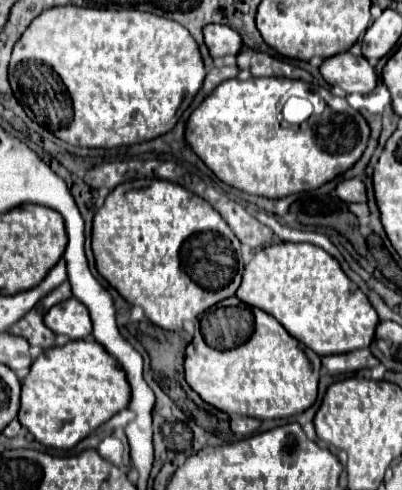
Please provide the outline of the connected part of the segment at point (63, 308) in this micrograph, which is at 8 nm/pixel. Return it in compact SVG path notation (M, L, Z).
M76 298L50 308L50 312L46 312L44 316L44 324L54 334L64 334L70 340L80 340L92 334L88 310L82 306L82 302L76 302Z

